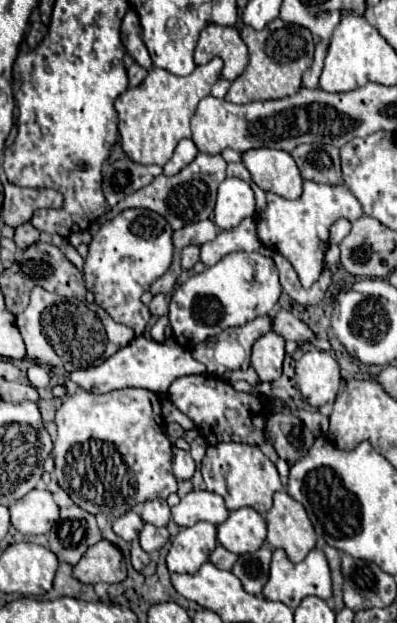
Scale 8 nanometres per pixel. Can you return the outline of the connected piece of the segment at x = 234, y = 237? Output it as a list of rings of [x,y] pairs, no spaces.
[[[247,217],[241,225],[229,231],[221,231],[213,241],[201,245],[201,261],[215,265],[227,253],[233,251],[259,251],[261,241],[257,237],[257,225],[253,217]]]

